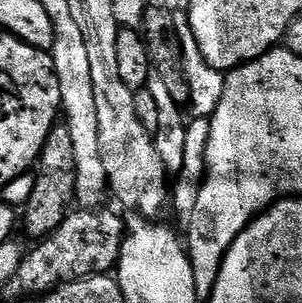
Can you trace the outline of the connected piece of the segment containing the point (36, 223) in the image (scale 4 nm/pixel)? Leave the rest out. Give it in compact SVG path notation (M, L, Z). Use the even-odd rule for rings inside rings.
M55 125L44 141L44 149L38 155L35 177L35 189L24 206L26 212L26 231L41 241L50 235L70 214L76 200L76 157L72 154L72 137L65 125Z

